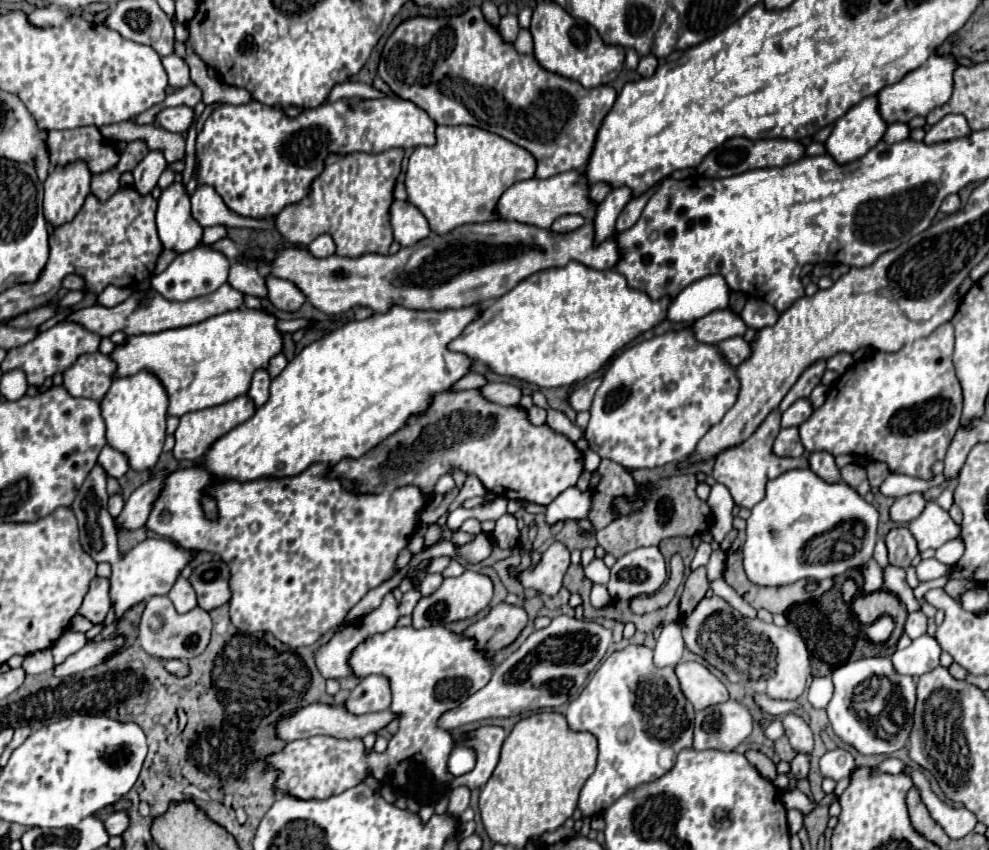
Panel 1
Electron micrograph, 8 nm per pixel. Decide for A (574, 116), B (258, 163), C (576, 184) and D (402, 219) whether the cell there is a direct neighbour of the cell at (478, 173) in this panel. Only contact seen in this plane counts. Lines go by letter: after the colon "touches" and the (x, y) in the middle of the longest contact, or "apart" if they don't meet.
A: touches (498, 135)
B: touches (433, 143)
C: touches (504, 191)
D: touches (420, 213)

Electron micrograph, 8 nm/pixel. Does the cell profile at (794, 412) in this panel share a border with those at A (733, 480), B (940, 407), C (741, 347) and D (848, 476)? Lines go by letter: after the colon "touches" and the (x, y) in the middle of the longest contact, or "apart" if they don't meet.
A: touches (780, 420)
B: touches (806, 419)
C: apart
D: apart

